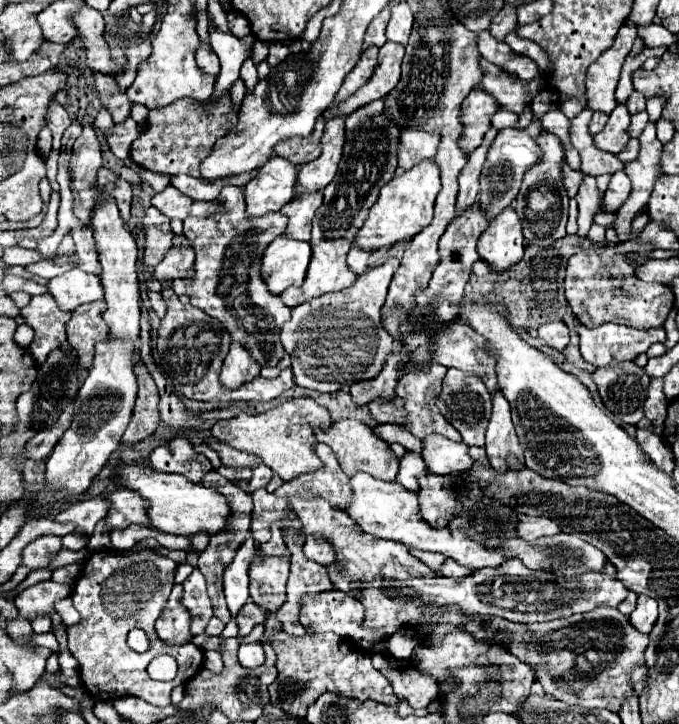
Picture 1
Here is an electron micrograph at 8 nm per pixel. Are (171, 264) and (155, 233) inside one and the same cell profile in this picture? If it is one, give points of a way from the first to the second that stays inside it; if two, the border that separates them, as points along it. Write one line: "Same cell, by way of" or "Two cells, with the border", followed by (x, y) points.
Two cells, with the border (164, 285), (161, 284), (158, 281), (158, 278), (155, 276), (155, 268), (162, 262), (162, 259), (165, 257), (165, 254), (173, 246)

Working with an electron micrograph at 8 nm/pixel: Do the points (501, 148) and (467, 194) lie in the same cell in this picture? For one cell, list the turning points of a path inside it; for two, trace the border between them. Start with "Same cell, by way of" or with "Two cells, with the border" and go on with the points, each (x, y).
Two cells, with the border (476, 203), (482, 165), (486, 162), (488, 149), (494, 142), (498, 130)

